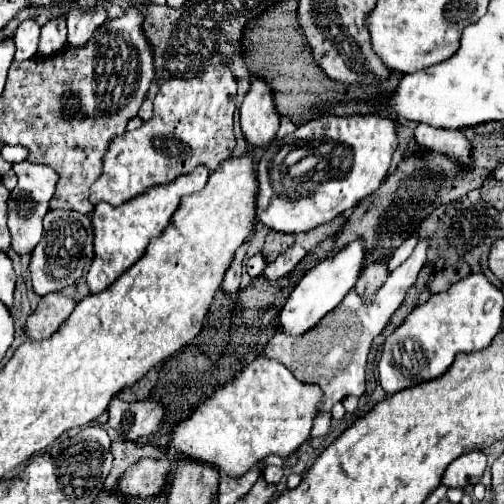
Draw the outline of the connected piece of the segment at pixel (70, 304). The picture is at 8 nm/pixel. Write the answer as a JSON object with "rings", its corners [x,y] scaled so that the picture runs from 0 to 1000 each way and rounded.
{"rings":[[[93,583],[77,595],[77,607],[69,611],[69,619],[54,631],[50,639],[50,667],[58,675],[85,675],[97,671],[113,647],[121,639],[129,639],[129,631],[137,631],[137,623],[149,611],[149,595],[121,587],[121,583]]]}

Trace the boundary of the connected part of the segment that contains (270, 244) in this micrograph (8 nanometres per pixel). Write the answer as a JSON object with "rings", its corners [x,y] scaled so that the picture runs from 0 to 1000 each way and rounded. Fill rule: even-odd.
{"rings":[[[534,460],[526,472],[526,488],[522,488],[522,508],[530,520],[538,520],[542,508],[558,504],[558,496],[569,496],[581,484],[581,468],[577,464],[562,464],[562,460]]]}

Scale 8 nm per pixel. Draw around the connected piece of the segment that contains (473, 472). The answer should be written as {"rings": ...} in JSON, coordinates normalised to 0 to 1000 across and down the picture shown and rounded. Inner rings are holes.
{"rings":[[[954,893],[946,897],[927,897],[923,905],[911,905],[907,913],[899,913],[883,940],[879,940],[879,960],[895,964],[895,968],[927,968],[927,964],[942,964],[966,925],[966,909]]]}

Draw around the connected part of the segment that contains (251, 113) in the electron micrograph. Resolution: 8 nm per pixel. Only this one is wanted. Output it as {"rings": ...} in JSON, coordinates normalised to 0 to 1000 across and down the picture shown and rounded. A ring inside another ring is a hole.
{"rings":[[[502,159],[498,179],[490,183],[474,222],[478,222],[474,242],[482,274],[498,290],[526,294],[546,278],[558,230],[542,210],[542,190],[526,163]]]}

